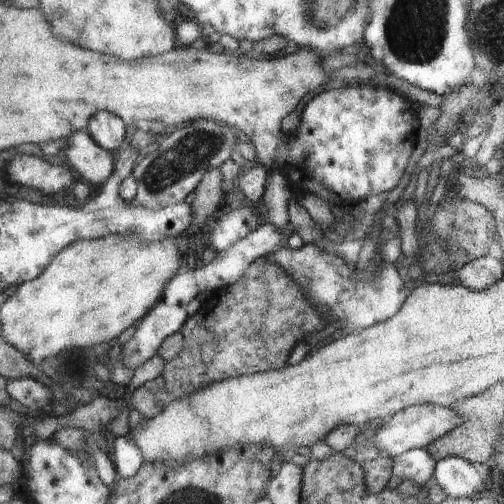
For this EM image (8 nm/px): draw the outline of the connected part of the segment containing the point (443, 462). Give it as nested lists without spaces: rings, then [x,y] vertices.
[[[452,456],[436,461],[433,473],[447,498],[470,498],[488,492],[487,478],[478,473],[470,461],[460,457]]]

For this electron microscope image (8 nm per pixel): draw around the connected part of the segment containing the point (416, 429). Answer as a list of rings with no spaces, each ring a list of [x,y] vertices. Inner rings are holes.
[[[412,405],[402,411],[398,411],[394,416],[389,417],[382,422],[382,426],[375,432],[375,445],[387,455],[391,457],[403,455],[405,452],[412,449],[427,449],[431,444],[436,442],[444,435],[454,431],[460,427],[465,420],[462,415],[459,415],[452,407],[440,405]]]

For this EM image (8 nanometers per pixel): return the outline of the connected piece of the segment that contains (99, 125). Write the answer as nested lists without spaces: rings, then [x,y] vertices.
[[[100,112],[98,116],[92,118],[92,122],[87,128],[104,148],[114,154],[126,142],[128,124],[124,122],[124,118],[112,114],[112,112]]]

